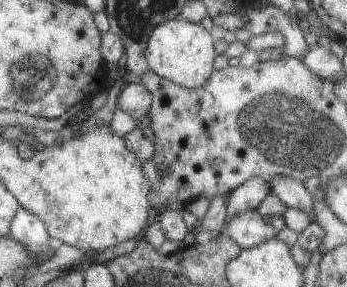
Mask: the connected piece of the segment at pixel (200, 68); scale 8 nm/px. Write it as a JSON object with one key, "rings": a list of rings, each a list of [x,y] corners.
{"rings":[[[178,17],[155,25],[150,31],[146,47],[147,67],[156,75],[185,88],[202,85],[213,72],[214,39],[204,30],[200,22],[187,22]]]}

